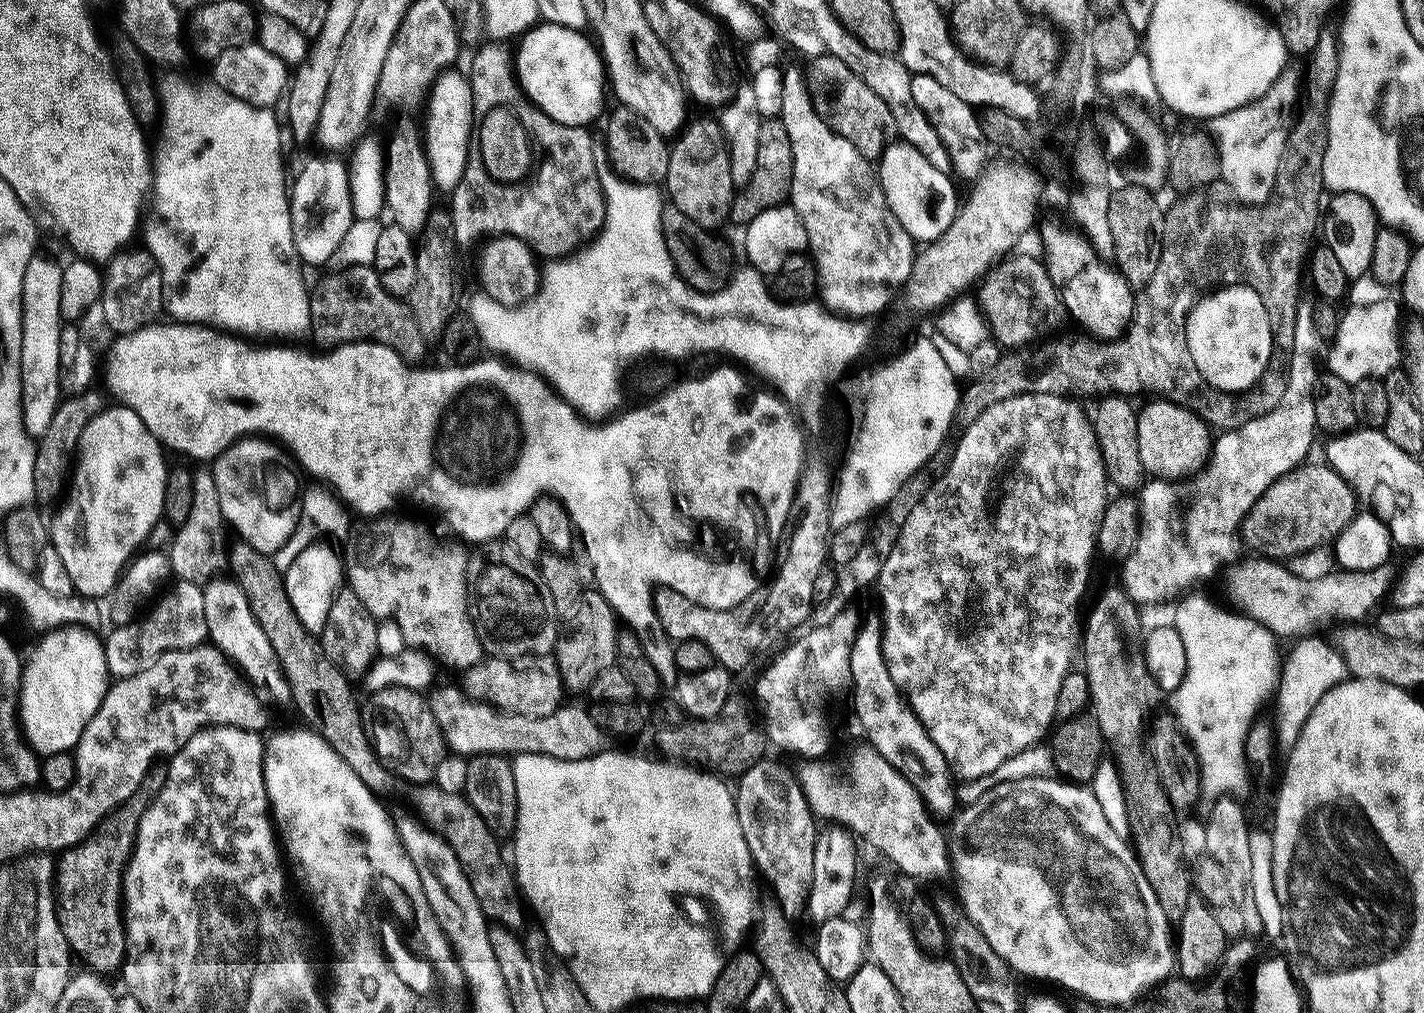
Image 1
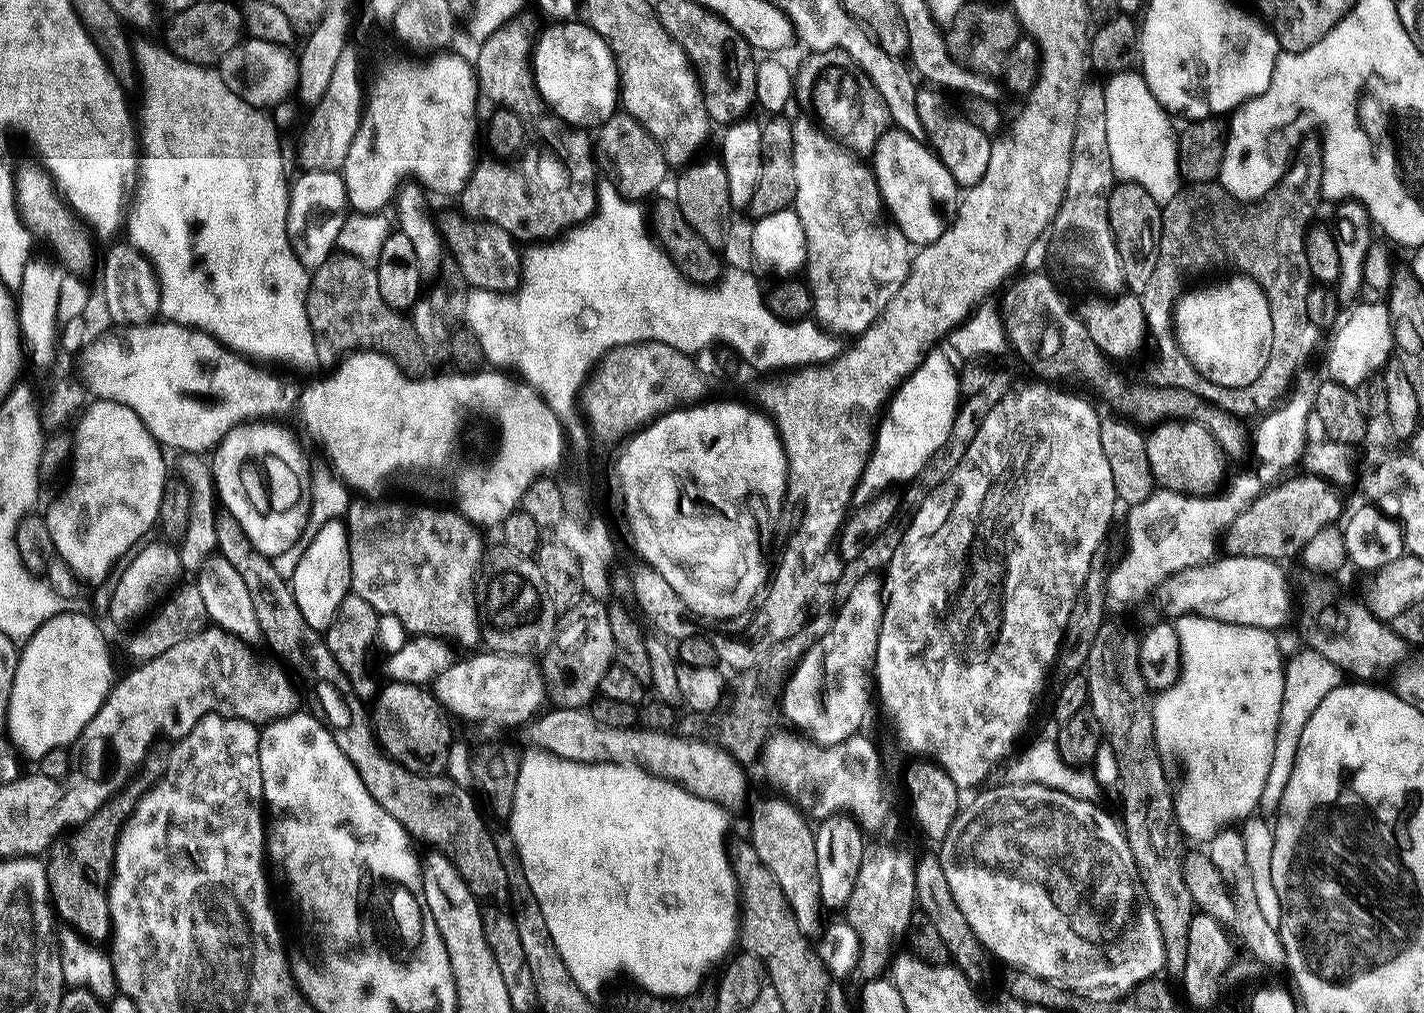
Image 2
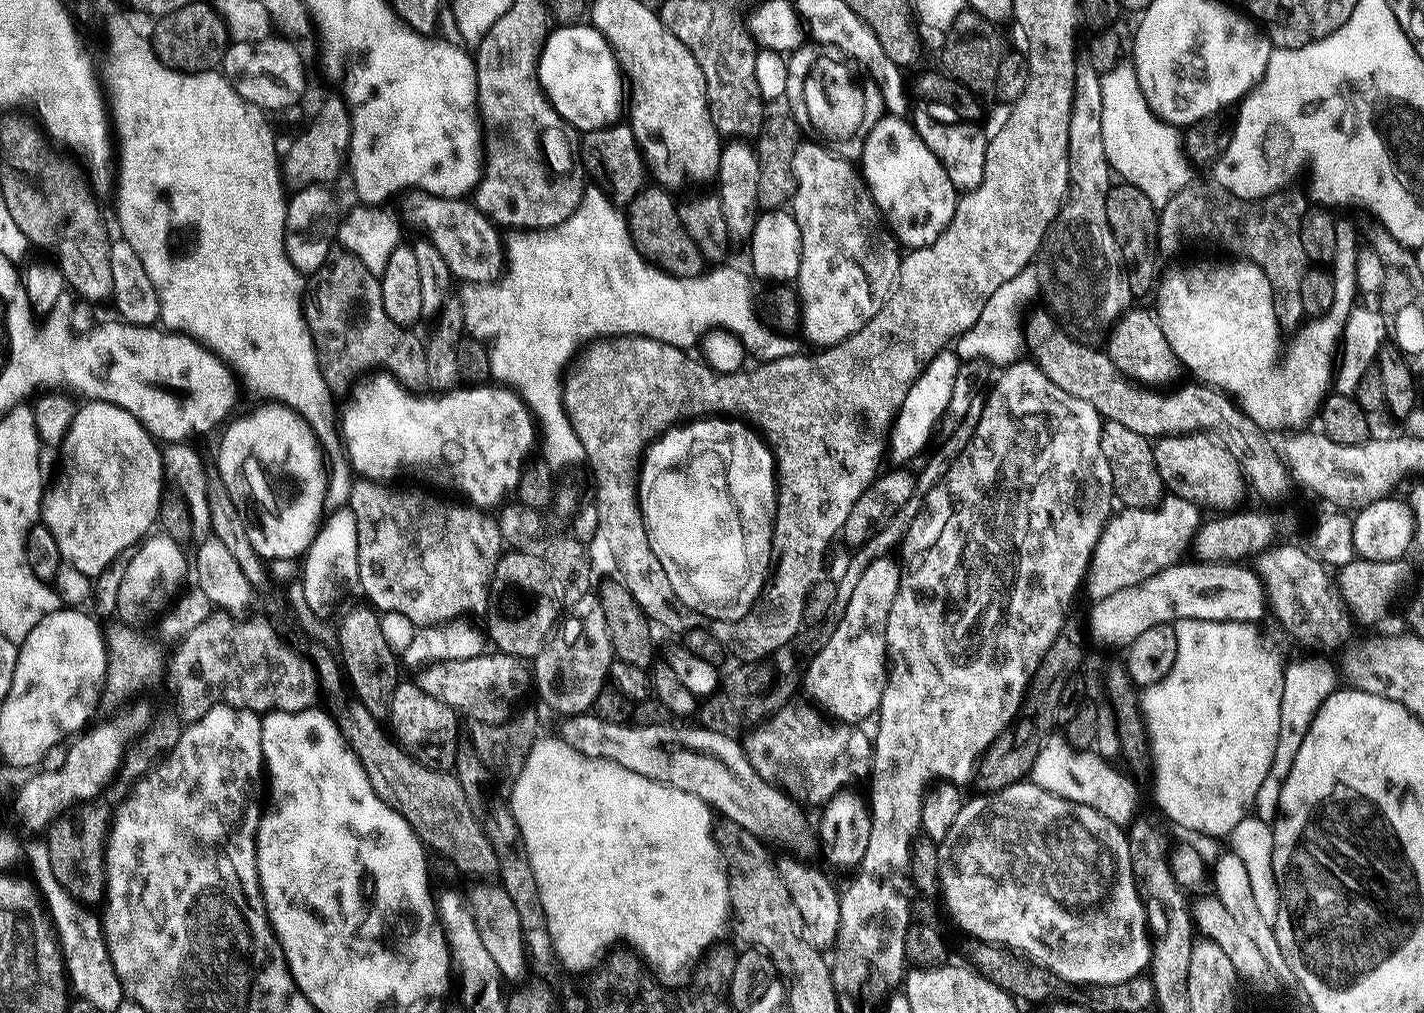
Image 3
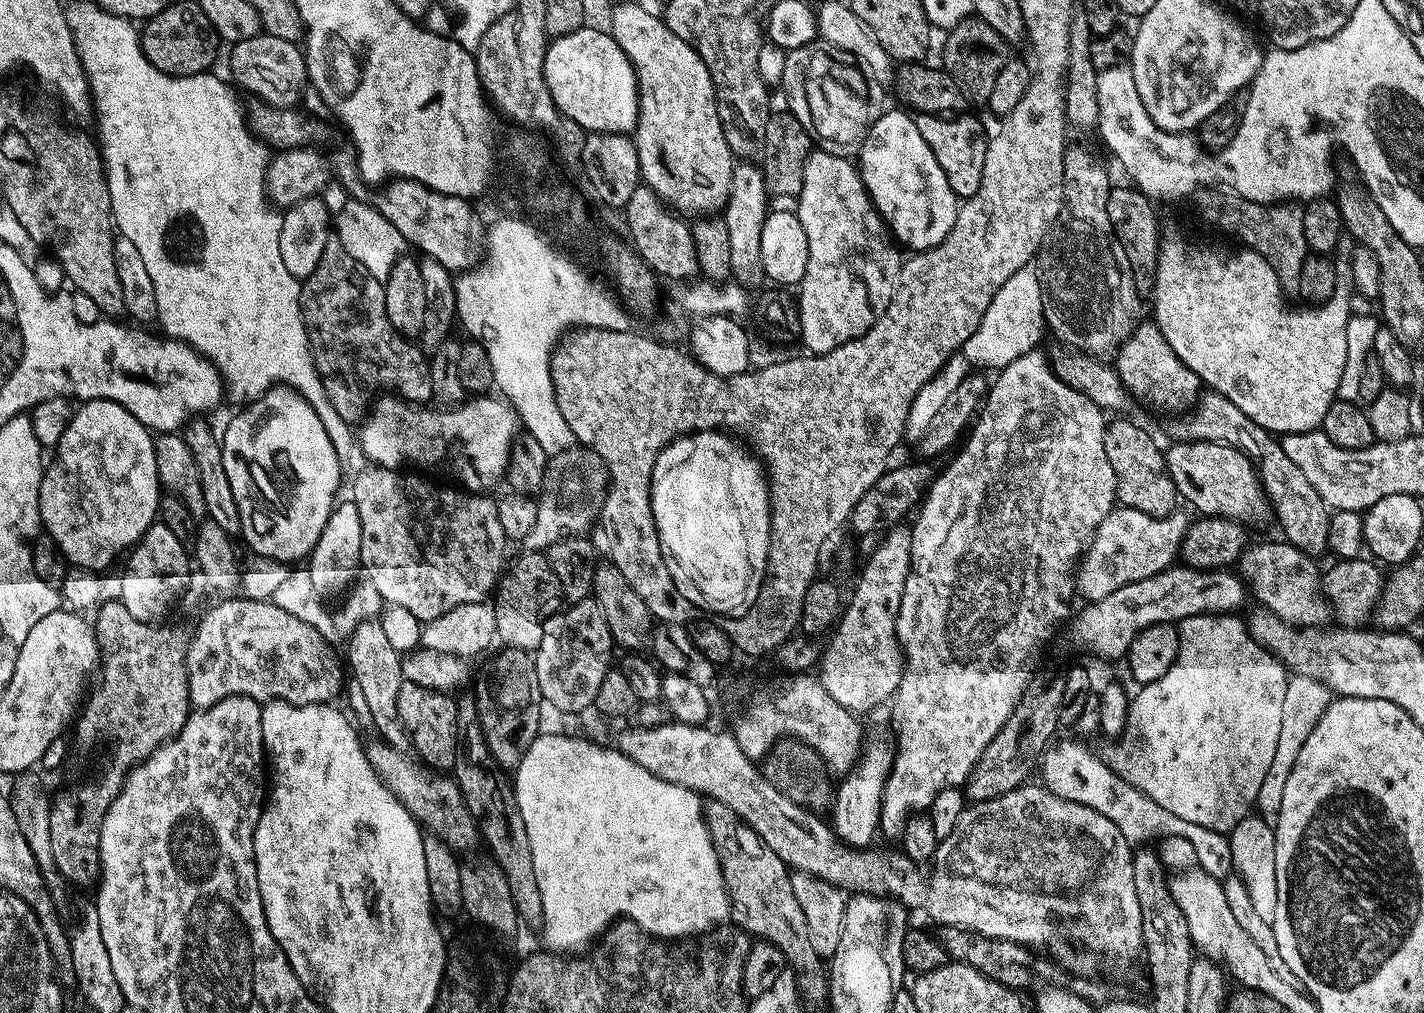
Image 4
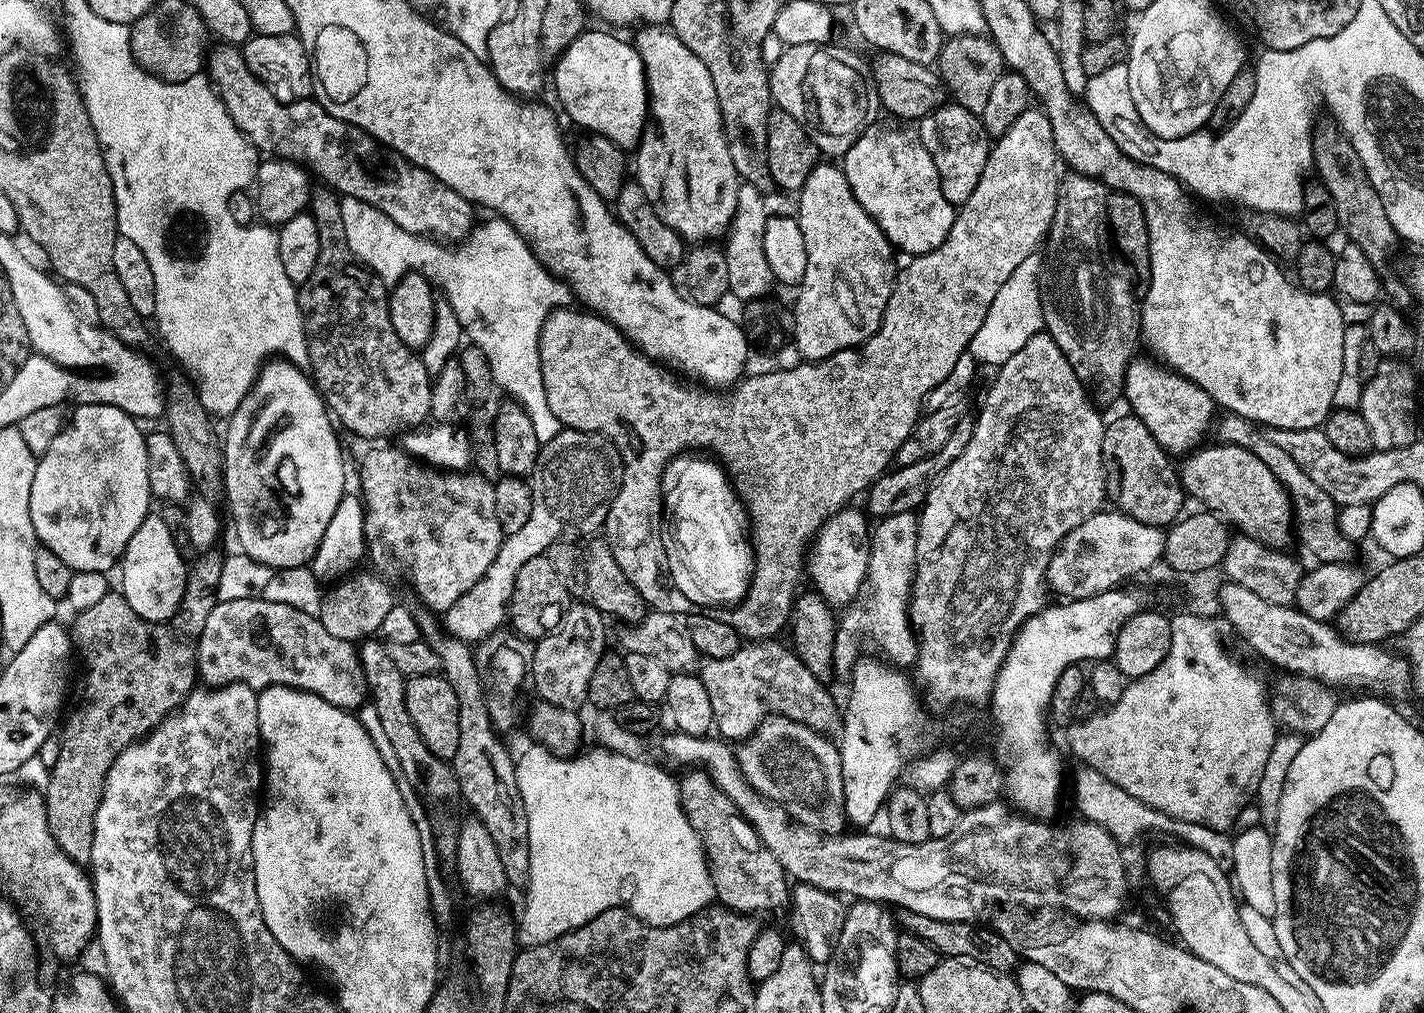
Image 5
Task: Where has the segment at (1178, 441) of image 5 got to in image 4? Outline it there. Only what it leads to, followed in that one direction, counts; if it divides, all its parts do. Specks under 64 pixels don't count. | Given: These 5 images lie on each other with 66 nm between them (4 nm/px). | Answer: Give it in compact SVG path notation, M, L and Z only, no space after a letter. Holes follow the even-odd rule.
M1140 322L1133 327L1130 335L1114 353L1114 367L1124 387L1135 399L1137 396L1138 399L1145 400L1156 408L1187 409L1197 399L1202 388L1198 374L1194 374L1194 370L1187 368L1178 359L1155 322L1148 324Z

